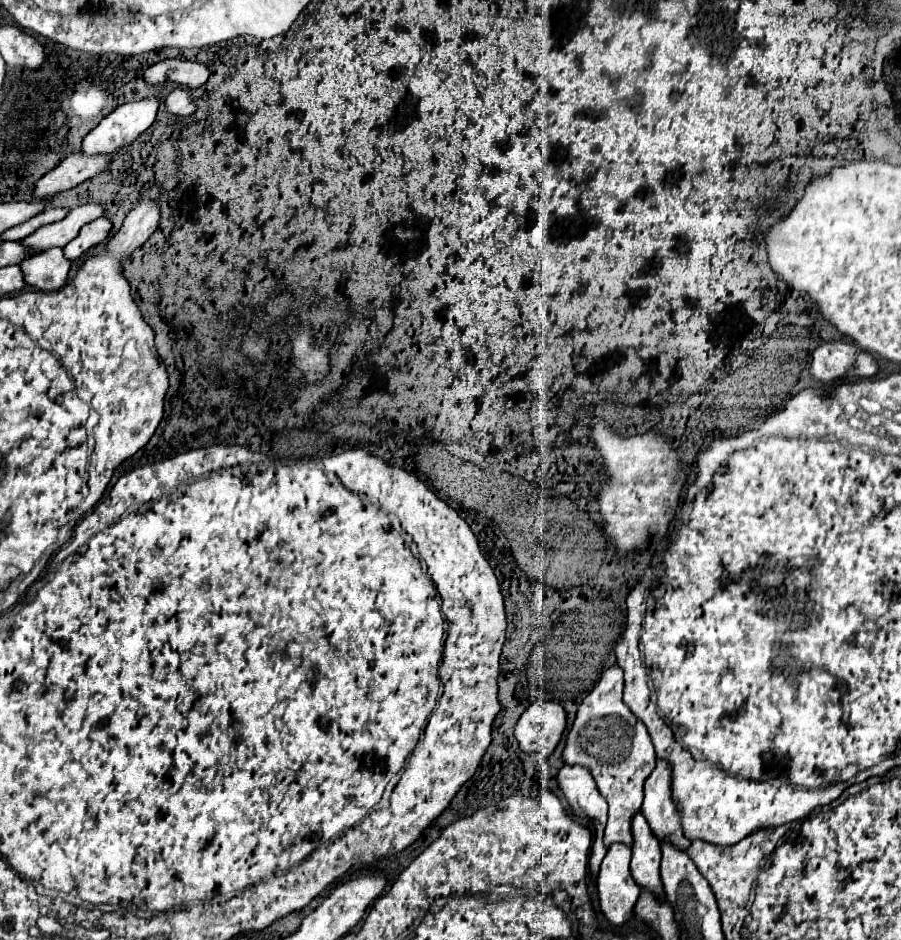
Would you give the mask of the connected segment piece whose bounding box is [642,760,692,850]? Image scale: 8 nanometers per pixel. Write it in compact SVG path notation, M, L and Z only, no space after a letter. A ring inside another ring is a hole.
M658 760L654 772L646 778L644 784L642 814L660 842L668 842L678 850L686 850L692 842L684 838L678 826L678 814L676 814L678 808L670 796L670 774L672 770L668 762Z

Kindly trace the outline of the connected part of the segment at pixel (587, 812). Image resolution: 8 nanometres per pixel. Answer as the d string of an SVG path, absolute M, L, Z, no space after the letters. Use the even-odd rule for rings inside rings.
M562 766L556 774L556 782L570 804L570 810L576 818L588 818L594 824L594 846L590 852L590 874L592 880L598 876L600 862L606 856L606 848L602 844L602 834L606 826L608 804L596 788L594 778L582 766Z

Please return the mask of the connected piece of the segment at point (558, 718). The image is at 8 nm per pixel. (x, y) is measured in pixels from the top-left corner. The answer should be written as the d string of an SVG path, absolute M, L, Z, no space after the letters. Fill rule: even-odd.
M537 699L520 716L514 736L524 752L550 756L566 728L566 714L559 702Z

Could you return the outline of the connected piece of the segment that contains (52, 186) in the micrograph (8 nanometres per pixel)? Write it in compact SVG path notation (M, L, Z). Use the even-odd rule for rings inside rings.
M70 154L62 164L42 176L34 186L34 198L44 200L58 192L72 190L80 182L96 176L108 166L110 158L106 156L84 156L84 154Z

